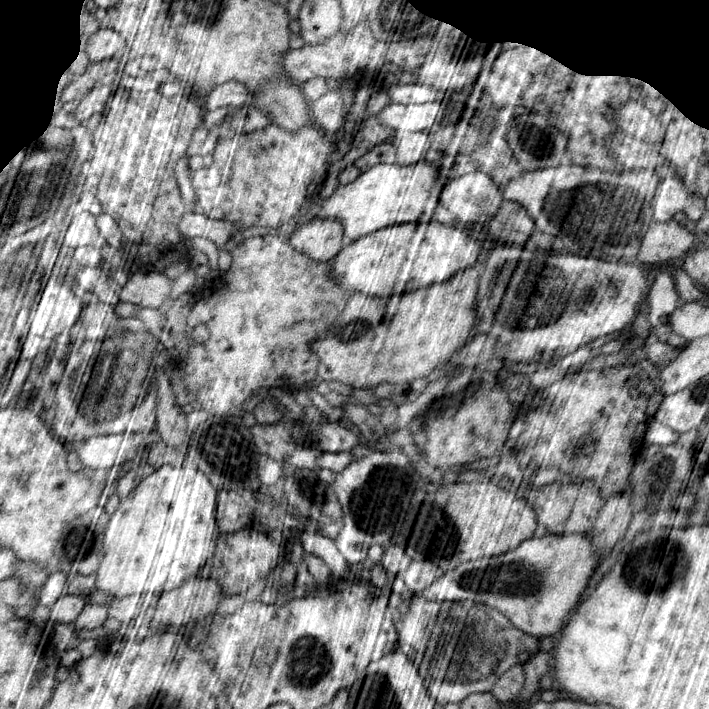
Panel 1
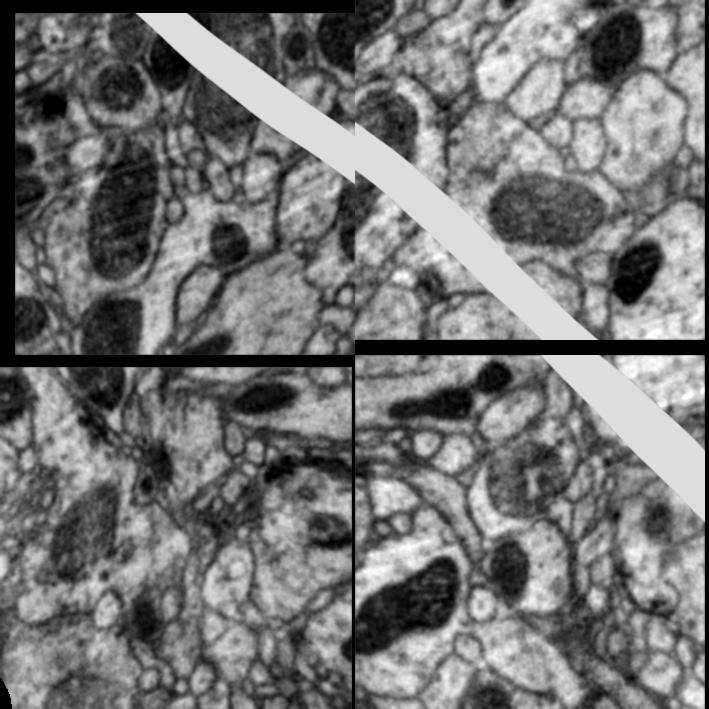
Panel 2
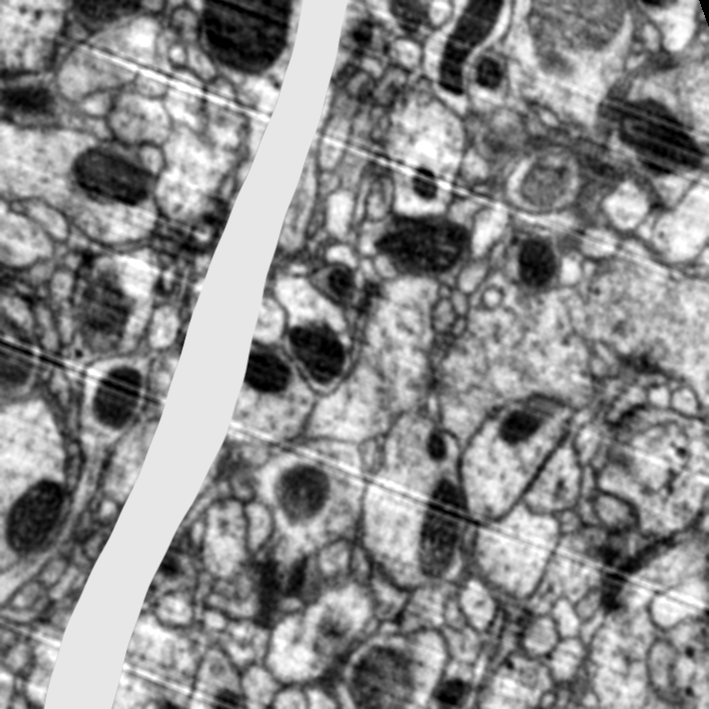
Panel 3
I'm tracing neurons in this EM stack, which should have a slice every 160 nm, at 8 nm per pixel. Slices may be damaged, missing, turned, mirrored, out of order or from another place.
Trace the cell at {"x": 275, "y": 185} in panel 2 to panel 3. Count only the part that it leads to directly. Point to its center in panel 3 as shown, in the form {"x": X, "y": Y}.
{"x": 477, "y": 605}

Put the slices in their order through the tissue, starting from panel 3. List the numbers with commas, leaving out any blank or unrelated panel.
3, 1, 2

